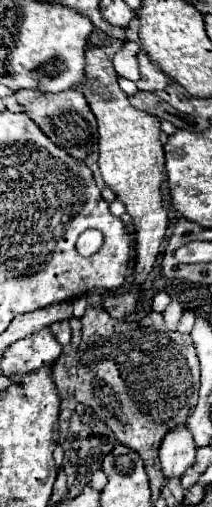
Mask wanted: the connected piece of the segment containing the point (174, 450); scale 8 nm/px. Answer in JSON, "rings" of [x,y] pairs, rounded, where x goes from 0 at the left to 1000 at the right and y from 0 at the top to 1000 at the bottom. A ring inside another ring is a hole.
{"rings":[[[877,836],[811,844],[755,880],[755,915],[783,943],[849,943],[887,919],[915,915],[925,876]]]}

